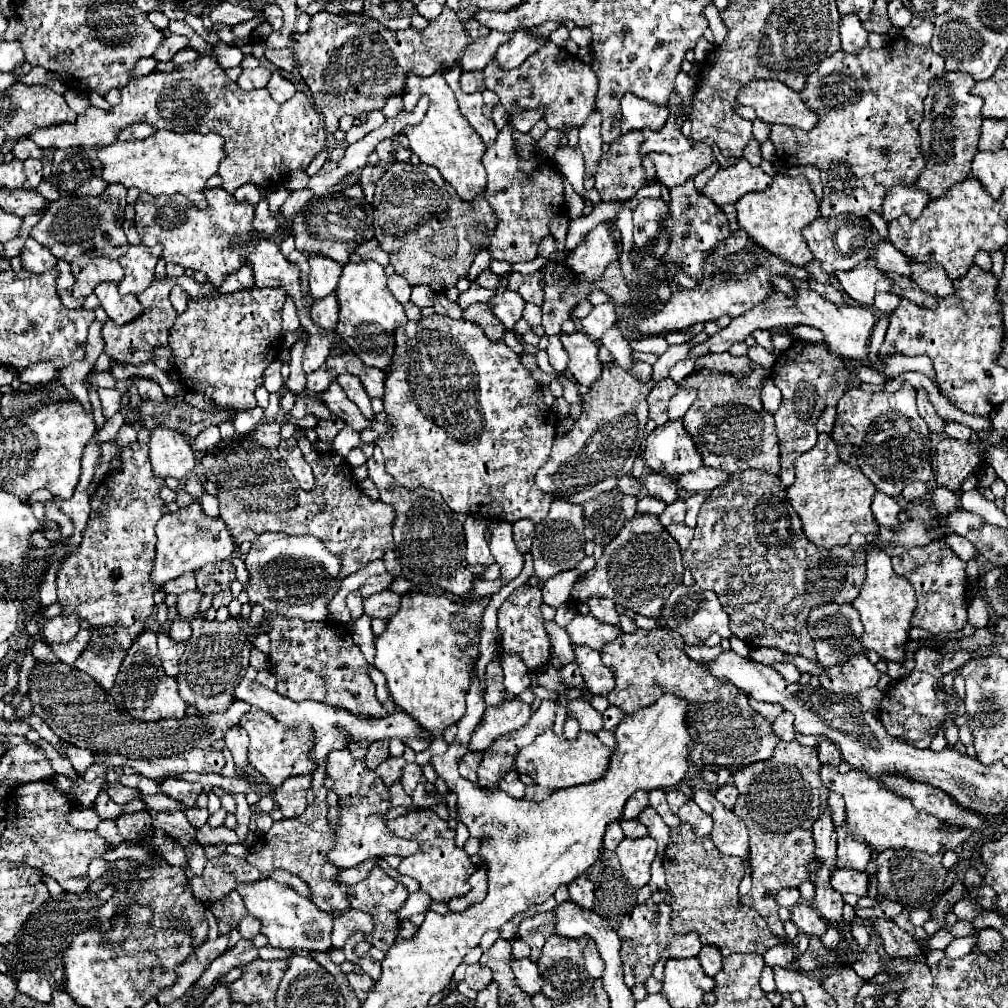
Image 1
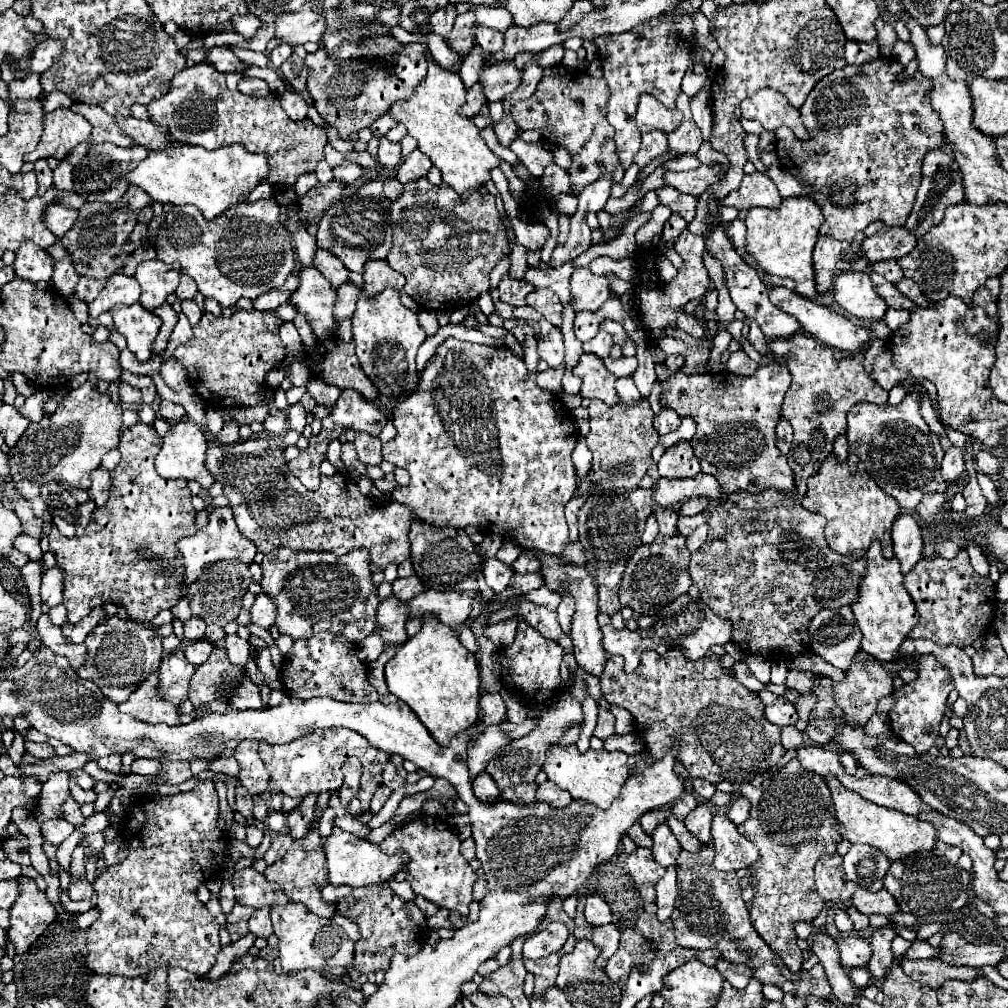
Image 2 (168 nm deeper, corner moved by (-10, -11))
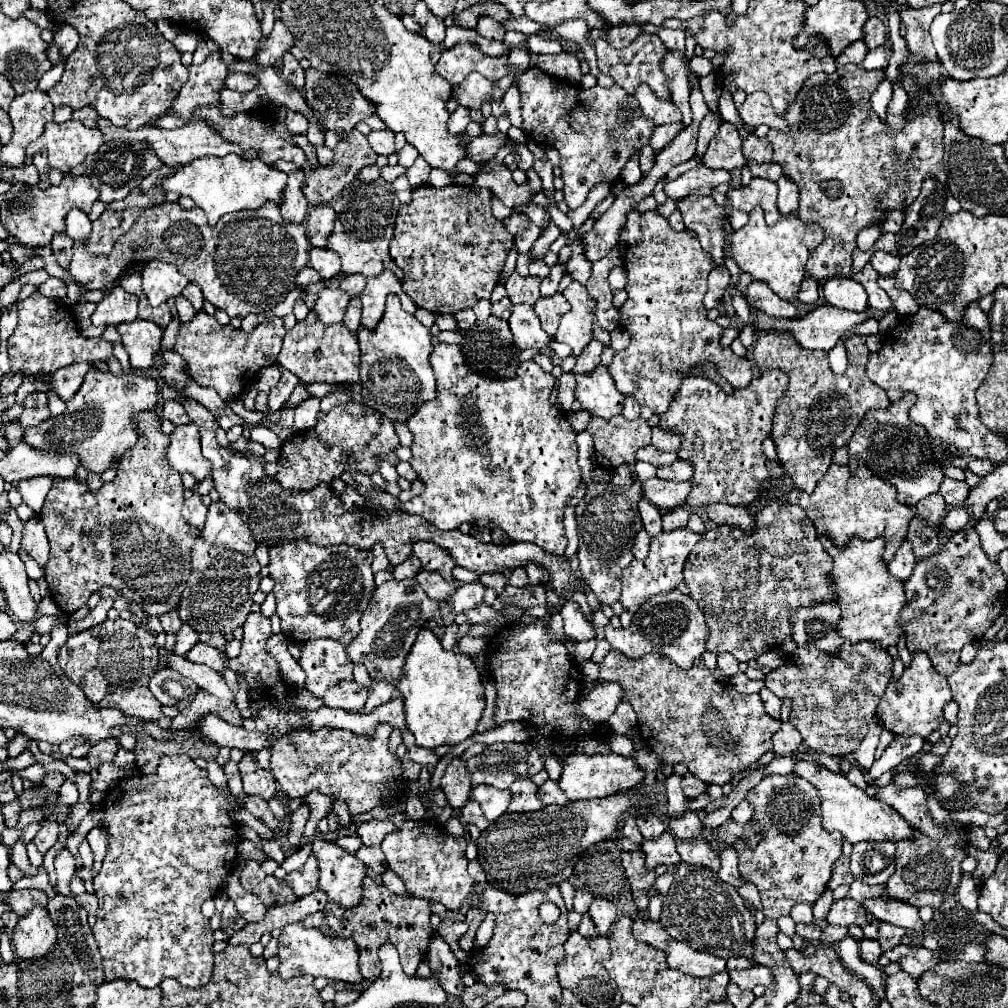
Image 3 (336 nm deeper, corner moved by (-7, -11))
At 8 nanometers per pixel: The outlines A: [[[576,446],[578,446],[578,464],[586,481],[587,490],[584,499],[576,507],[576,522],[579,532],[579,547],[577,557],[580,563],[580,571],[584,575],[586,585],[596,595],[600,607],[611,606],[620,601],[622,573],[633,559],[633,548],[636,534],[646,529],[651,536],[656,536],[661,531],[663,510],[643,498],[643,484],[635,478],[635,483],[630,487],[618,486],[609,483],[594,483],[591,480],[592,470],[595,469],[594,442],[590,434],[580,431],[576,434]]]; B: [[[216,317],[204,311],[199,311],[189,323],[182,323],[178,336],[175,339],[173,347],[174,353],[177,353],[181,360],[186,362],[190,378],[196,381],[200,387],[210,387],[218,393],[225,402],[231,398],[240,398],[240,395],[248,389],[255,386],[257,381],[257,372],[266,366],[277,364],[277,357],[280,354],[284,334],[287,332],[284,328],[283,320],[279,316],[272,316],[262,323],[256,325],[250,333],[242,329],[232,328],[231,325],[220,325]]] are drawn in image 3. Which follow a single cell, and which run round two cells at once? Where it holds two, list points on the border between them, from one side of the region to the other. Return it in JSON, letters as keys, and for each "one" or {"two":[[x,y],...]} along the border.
{"A":{"two":[[643,498],[638,502],[638,511],[643,527]]},"B":"one"}

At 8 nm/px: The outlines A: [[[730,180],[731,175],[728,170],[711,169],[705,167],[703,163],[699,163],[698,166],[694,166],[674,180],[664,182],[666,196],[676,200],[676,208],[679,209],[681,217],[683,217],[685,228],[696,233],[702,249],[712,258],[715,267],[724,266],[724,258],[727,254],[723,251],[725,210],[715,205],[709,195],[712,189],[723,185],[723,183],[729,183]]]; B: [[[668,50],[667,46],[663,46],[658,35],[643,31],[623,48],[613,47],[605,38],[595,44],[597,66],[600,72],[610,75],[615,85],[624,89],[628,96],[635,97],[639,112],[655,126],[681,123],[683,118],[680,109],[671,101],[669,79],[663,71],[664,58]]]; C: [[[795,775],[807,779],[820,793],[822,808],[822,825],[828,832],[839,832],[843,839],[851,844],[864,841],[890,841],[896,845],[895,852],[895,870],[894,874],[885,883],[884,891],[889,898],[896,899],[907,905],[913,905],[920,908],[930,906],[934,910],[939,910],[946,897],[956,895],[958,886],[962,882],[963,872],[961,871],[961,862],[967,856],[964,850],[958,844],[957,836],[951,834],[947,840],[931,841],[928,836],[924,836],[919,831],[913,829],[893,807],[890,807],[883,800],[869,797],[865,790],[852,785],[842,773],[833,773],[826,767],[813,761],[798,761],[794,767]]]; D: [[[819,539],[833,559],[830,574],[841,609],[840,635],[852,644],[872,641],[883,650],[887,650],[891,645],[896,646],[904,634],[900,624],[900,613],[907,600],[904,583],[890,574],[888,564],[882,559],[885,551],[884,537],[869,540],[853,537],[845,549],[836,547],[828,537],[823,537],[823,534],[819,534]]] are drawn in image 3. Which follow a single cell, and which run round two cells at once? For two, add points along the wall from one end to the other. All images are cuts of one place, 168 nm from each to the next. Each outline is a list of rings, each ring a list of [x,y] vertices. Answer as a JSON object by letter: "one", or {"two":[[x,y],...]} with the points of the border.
{"A":{"two":[[708,196],[689,194],[675,199]]},"B":{"two":[[633,95],[635,89],[644,83],[658,98],[670,100]]},"C":{"two":[[916,830],[915,839],[904,839],[895,844]]},"D":"one"}

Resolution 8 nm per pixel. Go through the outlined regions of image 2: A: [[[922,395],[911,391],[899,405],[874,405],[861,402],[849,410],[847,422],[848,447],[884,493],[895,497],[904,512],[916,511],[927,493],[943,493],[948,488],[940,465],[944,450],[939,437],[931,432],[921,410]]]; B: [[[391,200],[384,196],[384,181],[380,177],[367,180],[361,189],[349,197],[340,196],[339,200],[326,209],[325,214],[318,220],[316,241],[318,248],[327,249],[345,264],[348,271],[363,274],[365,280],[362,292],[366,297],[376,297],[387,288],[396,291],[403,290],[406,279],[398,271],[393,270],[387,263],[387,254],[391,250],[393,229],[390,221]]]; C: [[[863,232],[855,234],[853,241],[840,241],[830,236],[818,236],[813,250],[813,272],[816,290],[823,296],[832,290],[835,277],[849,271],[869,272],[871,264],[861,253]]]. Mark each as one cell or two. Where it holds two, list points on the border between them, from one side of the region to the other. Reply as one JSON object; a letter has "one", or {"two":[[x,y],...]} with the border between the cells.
{"A":"one","B":{"two":[[385,260],[376,258],[369,260],[363,266],[363,273]]},"C":"one"}

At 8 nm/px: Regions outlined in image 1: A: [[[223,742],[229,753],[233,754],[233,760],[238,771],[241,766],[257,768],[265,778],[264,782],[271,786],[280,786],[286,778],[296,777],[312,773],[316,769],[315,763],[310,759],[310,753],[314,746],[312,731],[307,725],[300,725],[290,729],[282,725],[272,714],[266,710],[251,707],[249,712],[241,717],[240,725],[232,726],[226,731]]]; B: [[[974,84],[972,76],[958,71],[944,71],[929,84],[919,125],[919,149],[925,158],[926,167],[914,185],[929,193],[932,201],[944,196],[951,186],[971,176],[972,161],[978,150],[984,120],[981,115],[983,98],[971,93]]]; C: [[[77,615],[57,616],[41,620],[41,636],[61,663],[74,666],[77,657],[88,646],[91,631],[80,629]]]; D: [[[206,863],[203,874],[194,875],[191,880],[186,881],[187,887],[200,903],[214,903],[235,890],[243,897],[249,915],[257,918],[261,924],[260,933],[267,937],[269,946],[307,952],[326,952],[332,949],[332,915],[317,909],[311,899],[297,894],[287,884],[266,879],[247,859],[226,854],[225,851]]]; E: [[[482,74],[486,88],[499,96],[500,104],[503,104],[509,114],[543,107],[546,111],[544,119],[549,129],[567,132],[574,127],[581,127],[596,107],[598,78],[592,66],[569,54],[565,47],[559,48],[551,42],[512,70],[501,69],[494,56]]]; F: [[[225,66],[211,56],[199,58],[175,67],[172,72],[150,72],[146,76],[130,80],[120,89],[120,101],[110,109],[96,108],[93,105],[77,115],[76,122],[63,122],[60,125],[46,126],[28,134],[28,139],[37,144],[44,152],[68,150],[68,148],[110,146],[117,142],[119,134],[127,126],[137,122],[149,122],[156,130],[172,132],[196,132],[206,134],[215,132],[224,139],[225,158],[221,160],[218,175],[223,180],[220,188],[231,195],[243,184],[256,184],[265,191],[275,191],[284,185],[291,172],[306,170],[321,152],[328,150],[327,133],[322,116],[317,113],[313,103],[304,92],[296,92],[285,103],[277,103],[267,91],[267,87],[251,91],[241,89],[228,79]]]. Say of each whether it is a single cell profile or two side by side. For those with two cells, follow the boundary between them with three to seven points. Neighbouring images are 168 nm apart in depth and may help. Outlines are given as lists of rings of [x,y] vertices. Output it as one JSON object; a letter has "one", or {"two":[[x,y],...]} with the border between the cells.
{"A":{"two":[[239,726],[243,728],[249,738],[247,749],[249,767]]},"B":"one","C":{"two":[[80,629],[69,641],[50,647]]},"D":{"two":[[263,876],[254,881],[242,882],[235,889]]},"E":"one","F":"one"}

